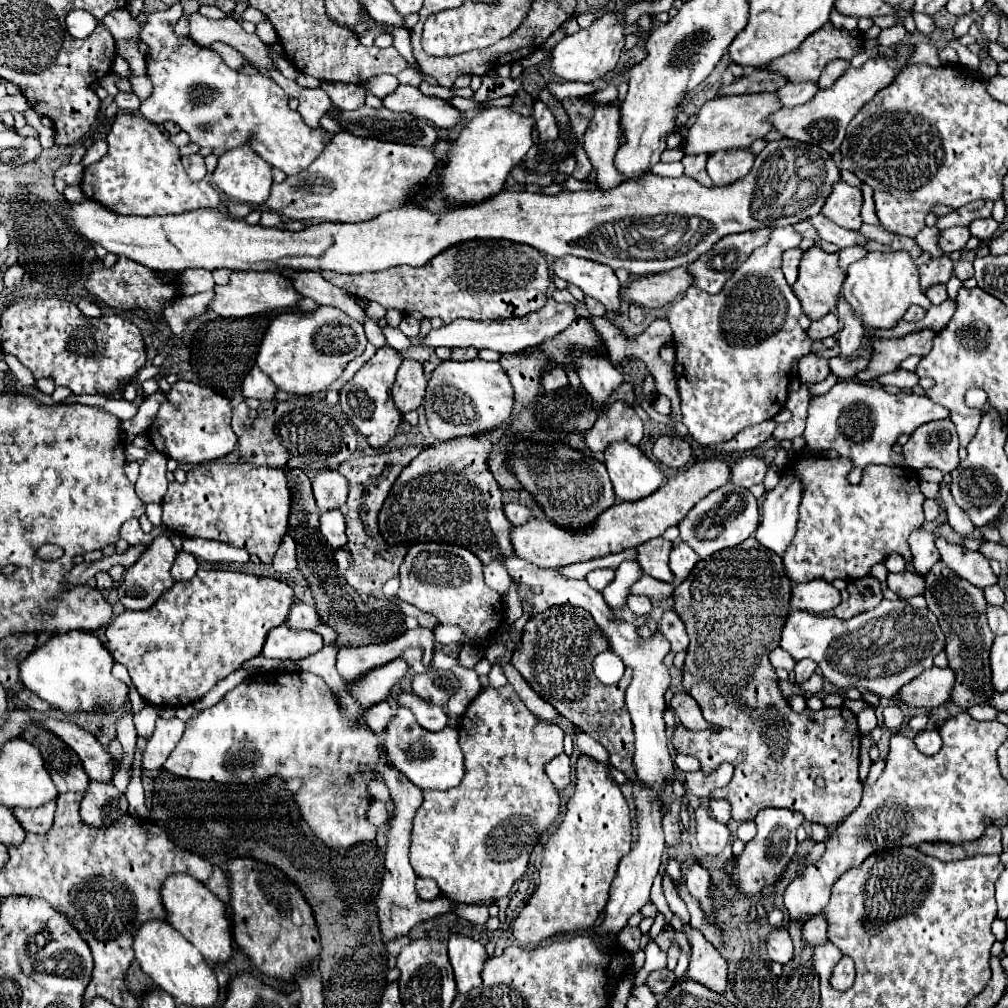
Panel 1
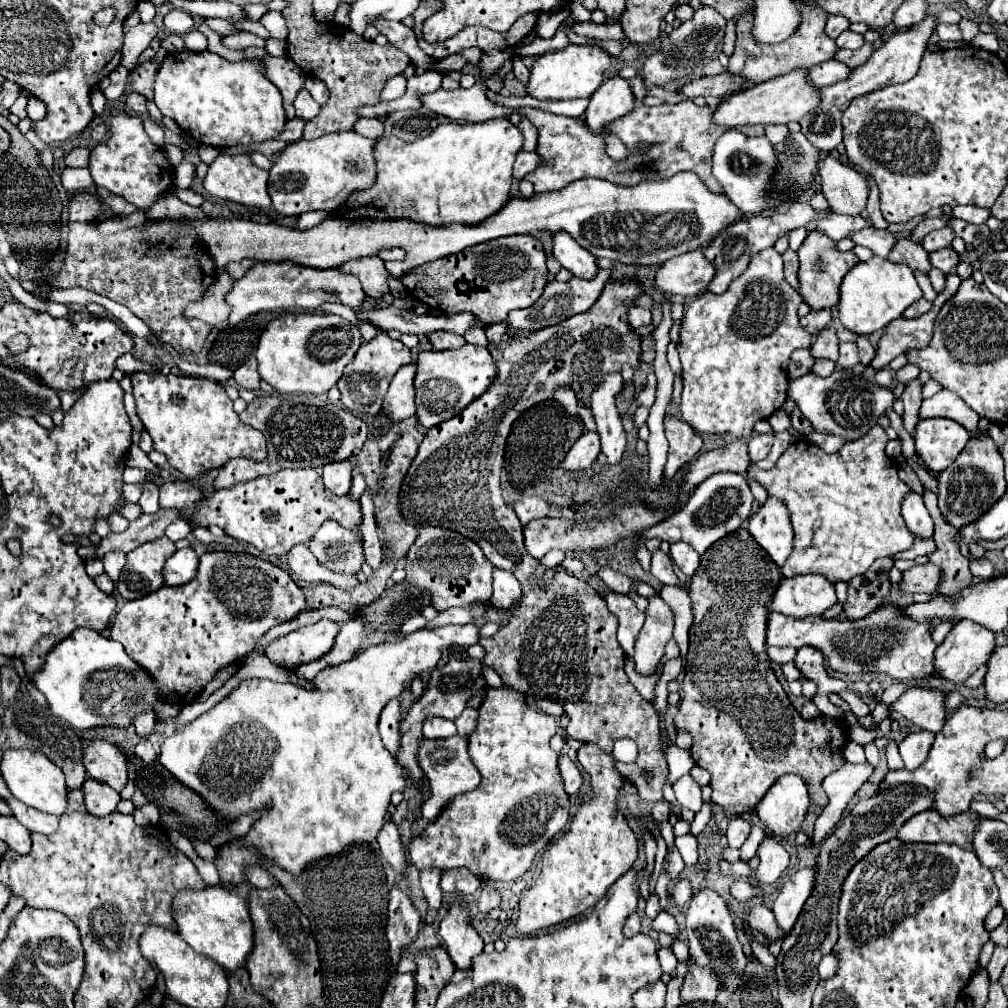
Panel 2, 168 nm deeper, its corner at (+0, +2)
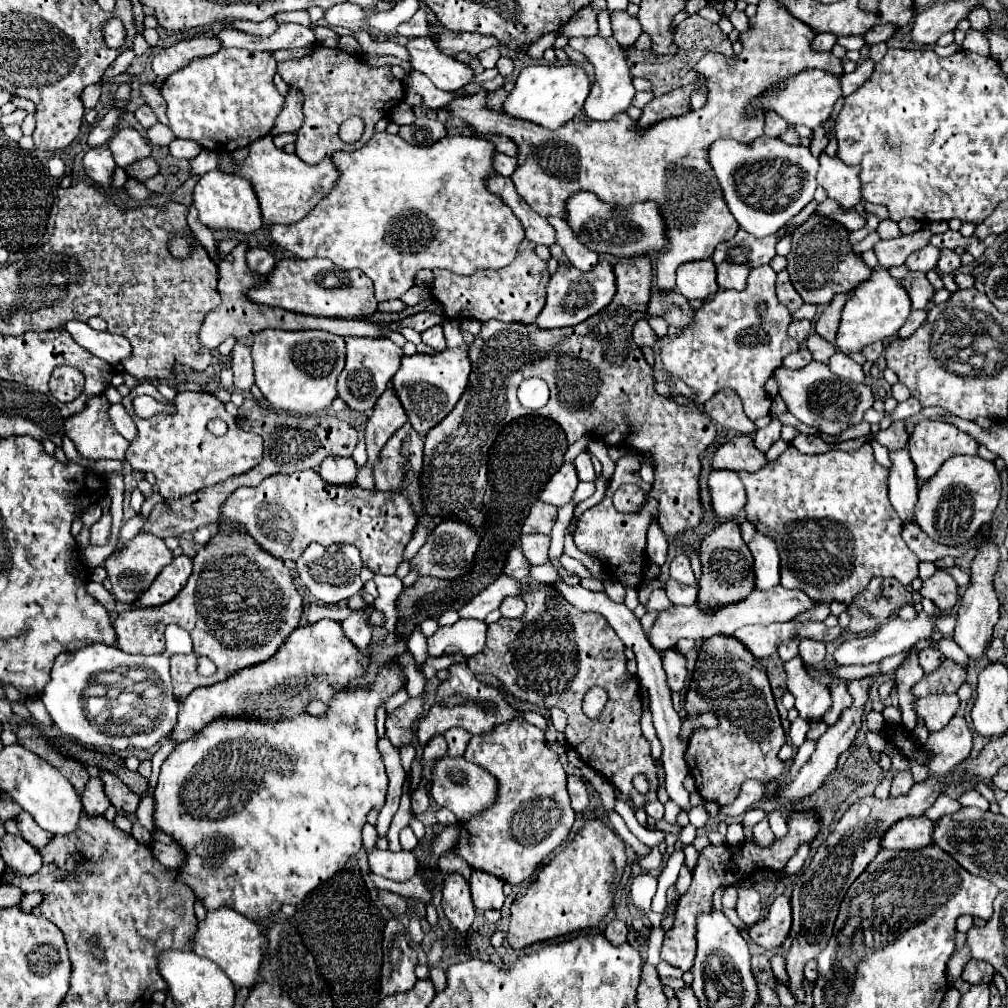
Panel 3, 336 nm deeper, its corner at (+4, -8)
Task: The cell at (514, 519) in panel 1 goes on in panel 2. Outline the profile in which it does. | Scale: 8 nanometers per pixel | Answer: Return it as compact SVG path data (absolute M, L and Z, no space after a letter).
M530 495L530 497L522 497L520 501L516 501L514 511L516 511L520 523L526 525L532 519L548 517L550 515L550 503L538 495Z

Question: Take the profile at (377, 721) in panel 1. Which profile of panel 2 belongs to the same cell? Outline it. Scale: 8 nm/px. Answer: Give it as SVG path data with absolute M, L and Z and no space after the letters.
M400 699L388 701L388 705L382 709L380 715L380 735L384 747L396 757L400 751Z

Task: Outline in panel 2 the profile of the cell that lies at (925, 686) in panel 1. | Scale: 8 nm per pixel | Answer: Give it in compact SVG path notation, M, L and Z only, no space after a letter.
M962 619L962 621L958 621L952 629L950 629L950 633L946 635L946 639L938 645L938 649L936 649L936 659L934 659L934 669L936 669L936 673L940 675L940 677L944 677L944 679L950 679L950 681L954 681L954 683L962 683L968 675L972 675L978 667L982 667L982 665L986 665L988 663L988 659L990 659L990 655L992 655L992 651L994 651L994 633L990 631L990 629L986 629L986 627L982 627L982 625L978 625L978 623L974 623L974 621L970 621L970 619Z

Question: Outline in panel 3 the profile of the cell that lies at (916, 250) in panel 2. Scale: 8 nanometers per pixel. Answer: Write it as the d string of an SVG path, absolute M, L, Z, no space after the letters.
M904 265L892 267L892 269L888 269L888 271L890 271L892 277L896 277L896 279L900 279L900 281L904 283L904 287L908 289L908 295L910 295L910 299L912 299L912 307L914 307L914 309L926 309L926 307L928 307L928 301L930 301L930 297L934 295L934 289L932 289L932 285L928 283L928 279L926 279L924 273L910 271L910 269L906 269Z

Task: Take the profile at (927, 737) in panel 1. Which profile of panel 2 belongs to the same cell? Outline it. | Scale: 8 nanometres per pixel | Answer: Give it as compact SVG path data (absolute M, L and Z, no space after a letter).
M914 731L910 735L906 735L906 739L898 745L900 749L900 755L904 759L904 769L918 769L924 759L926 759L926 753L930 751L930 745L934 743L934 733L932 731Z

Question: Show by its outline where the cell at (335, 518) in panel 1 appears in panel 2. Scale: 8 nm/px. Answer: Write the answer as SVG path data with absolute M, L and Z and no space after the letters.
M326 521L310 541L316 561L340 575L356 575L364 563L362 541L336 521Z

